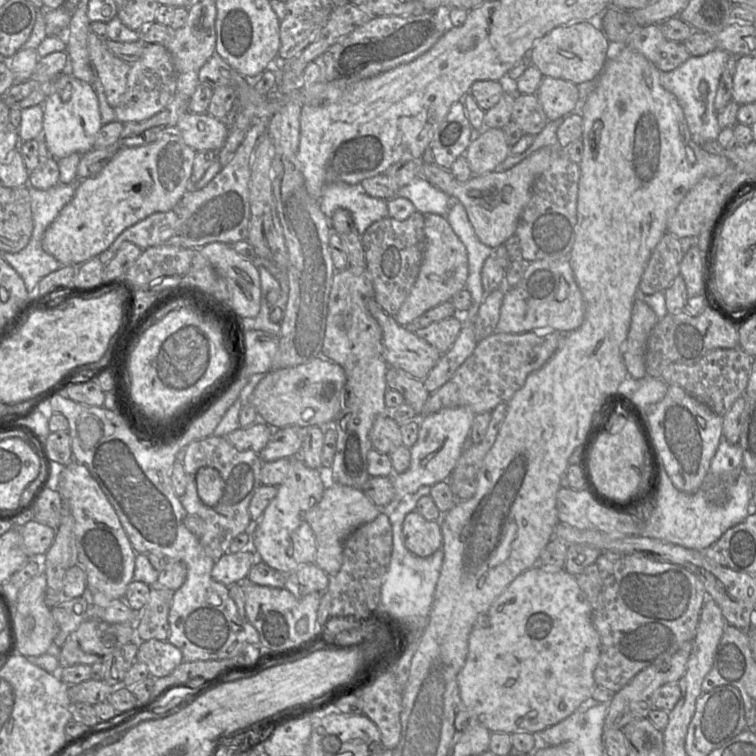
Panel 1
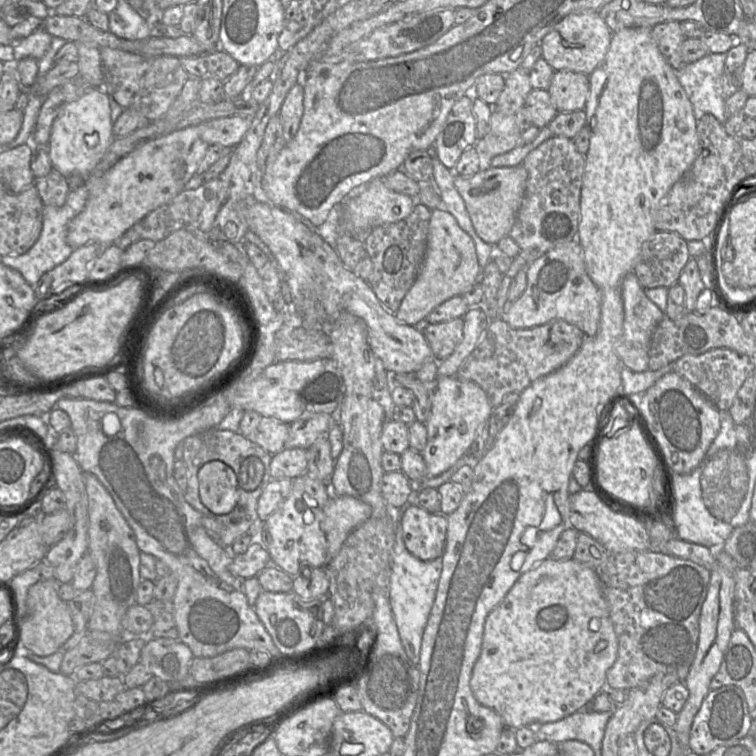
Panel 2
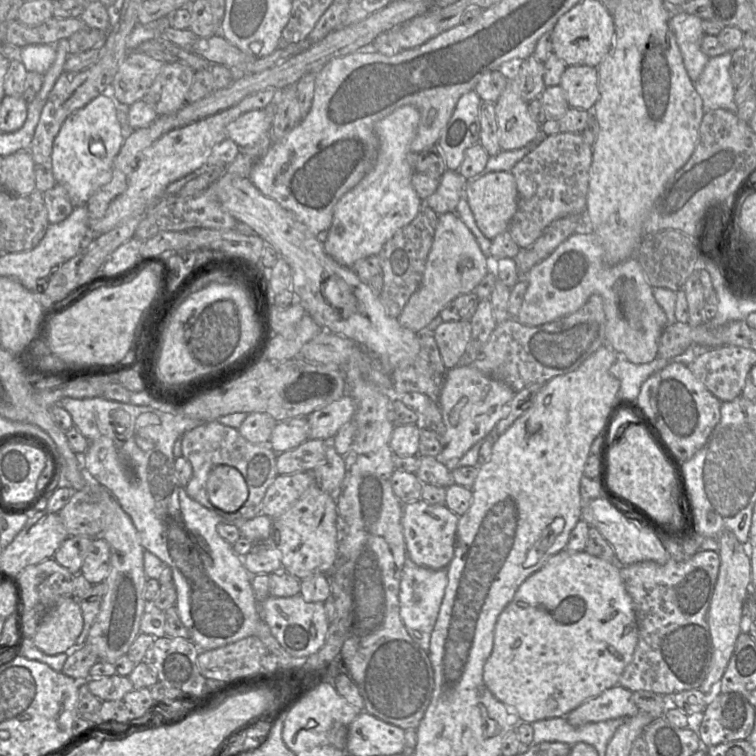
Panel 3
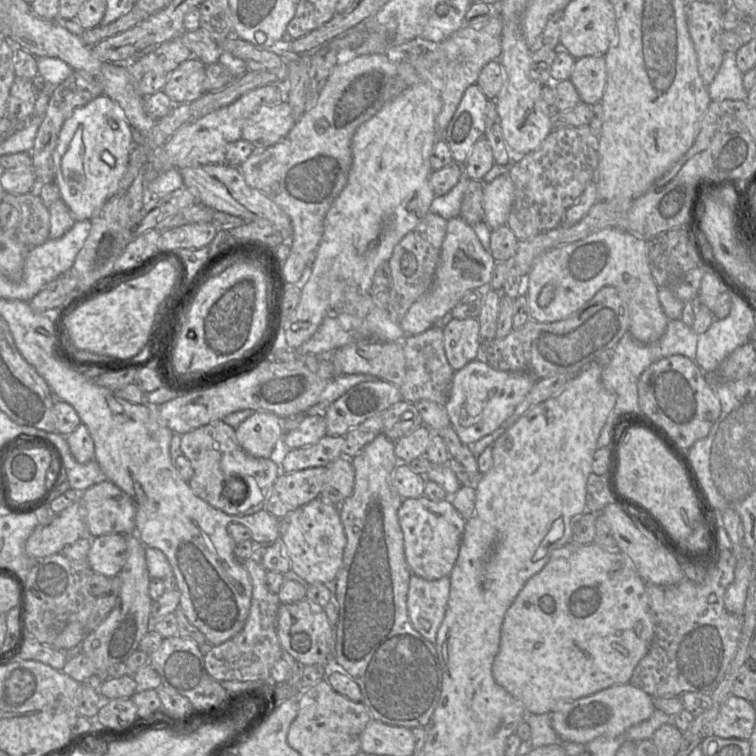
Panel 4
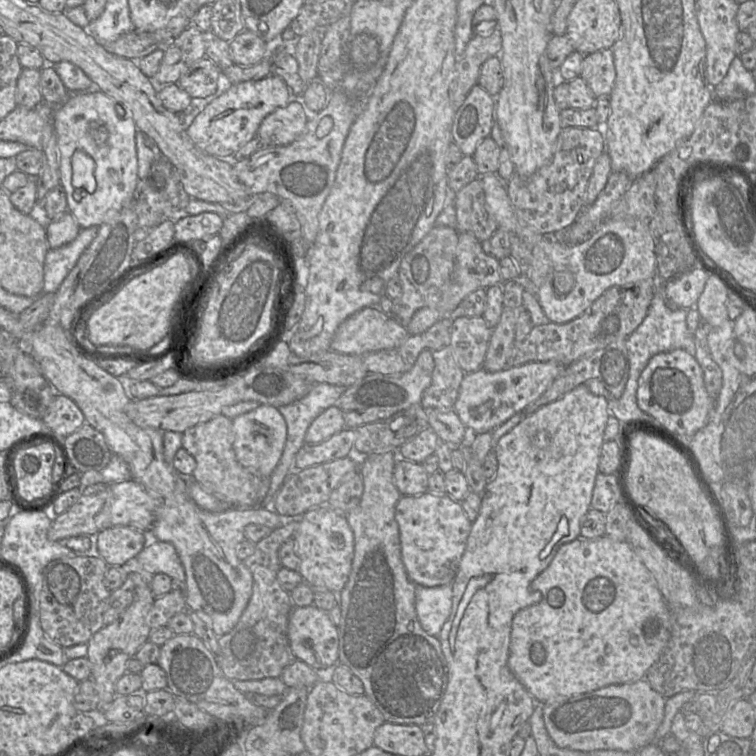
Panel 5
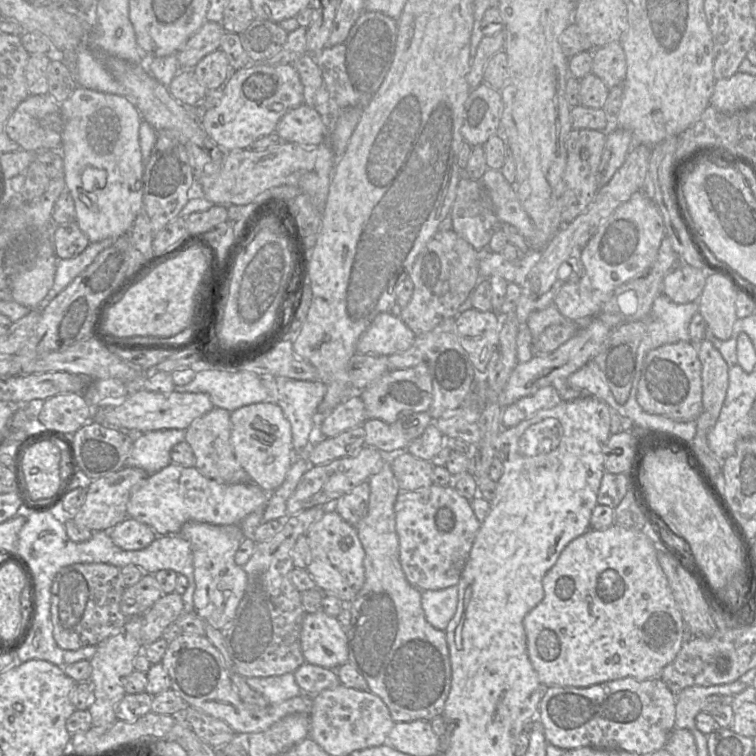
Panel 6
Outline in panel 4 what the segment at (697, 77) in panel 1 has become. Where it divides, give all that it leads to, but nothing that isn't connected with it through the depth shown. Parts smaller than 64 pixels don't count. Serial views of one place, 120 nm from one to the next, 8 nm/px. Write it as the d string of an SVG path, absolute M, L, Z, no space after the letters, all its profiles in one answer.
M725 52L715 78L707 87L711 101L746 101L748 91L743 86L743 76L736 65L736 53Z

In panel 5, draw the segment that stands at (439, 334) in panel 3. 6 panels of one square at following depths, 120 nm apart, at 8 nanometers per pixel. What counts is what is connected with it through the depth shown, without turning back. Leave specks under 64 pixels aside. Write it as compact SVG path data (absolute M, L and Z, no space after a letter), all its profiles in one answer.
M483 316L456 318L450 328L453 356L466 373L483 368L492 328Z

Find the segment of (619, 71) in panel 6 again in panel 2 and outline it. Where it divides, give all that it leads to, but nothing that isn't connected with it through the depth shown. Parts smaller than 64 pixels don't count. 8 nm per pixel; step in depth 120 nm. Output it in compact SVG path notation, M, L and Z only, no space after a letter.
M556 71L548 92L558 113L583 110L590 92L589 76L573 71Z

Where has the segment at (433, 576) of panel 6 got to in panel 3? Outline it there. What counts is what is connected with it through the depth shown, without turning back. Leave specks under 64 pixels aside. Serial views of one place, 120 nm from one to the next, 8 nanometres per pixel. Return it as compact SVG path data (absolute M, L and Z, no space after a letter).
M422 499L405 504L401 524L408 557L421 567L447 569L454 556L458 519L445 504L431 505Z

